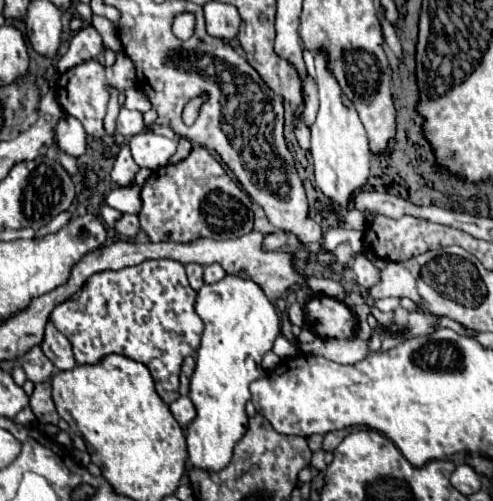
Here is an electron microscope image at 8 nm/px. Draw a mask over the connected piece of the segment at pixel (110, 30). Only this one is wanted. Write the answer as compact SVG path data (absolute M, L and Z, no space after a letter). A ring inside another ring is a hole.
M94 16L94 18L92 18L92 26L100 32L106 48L112 48L114 52L118 52L118 50L122 48L120 40L118 40L116 26L114 26L110 20L106 20L106 18L102 18L102 16Z

